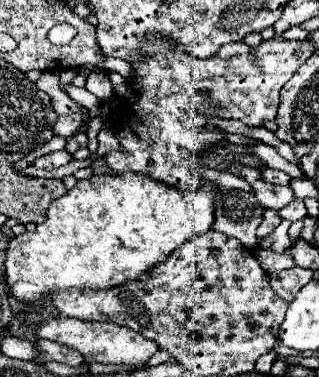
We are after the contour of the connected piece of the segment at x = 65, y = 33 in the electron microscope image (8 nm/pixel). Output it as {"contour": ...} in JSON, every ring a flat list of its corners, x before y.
{"contour":[[57,24,50,29,48,32,48,39,55,45,57,45,57,36,59,39,63,39,64,41,70,41,74,36,71,35,71,28,67,28,64,24]]}

